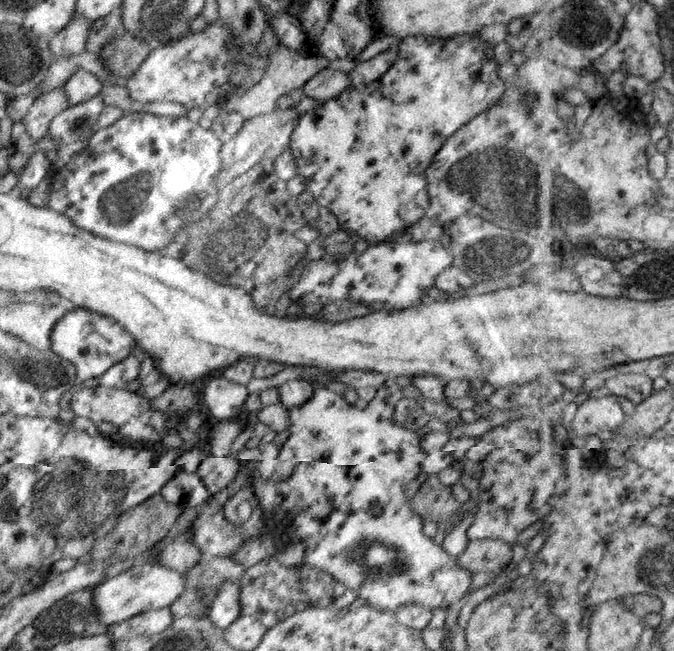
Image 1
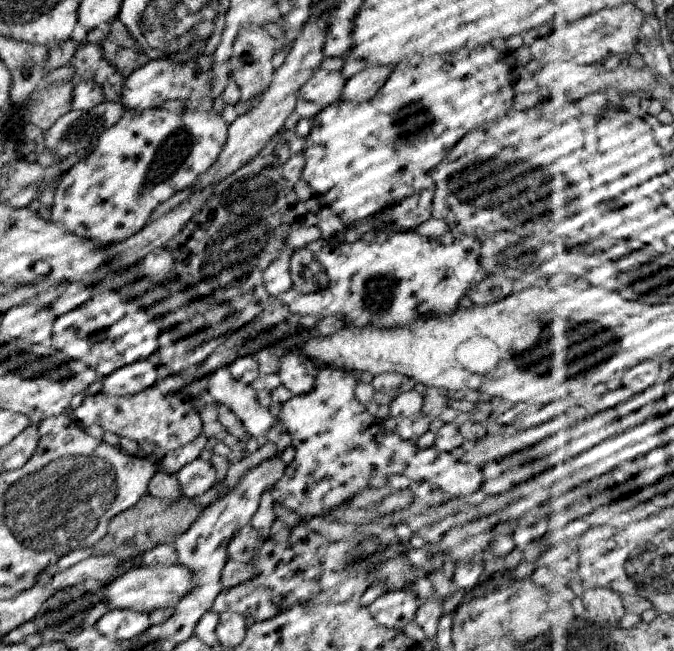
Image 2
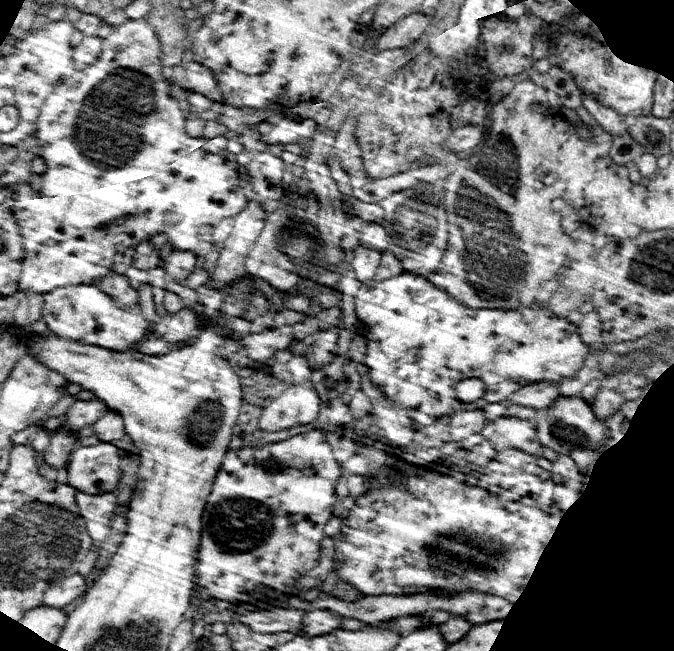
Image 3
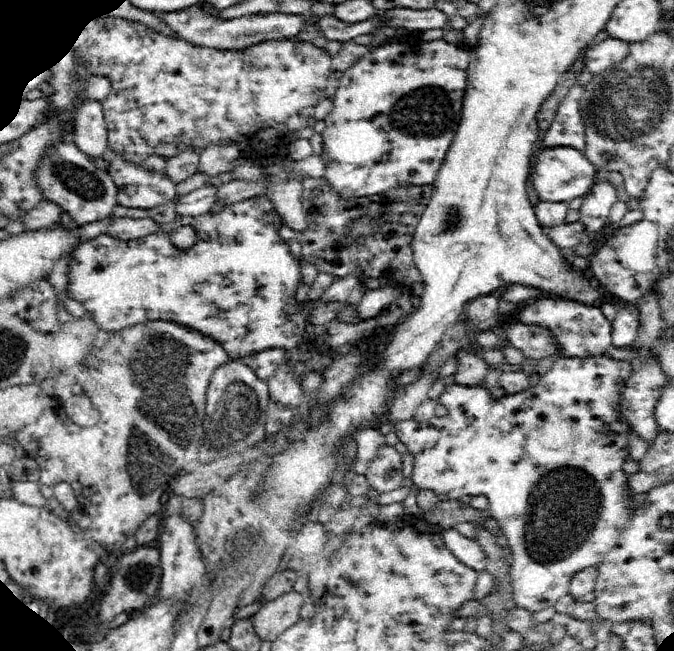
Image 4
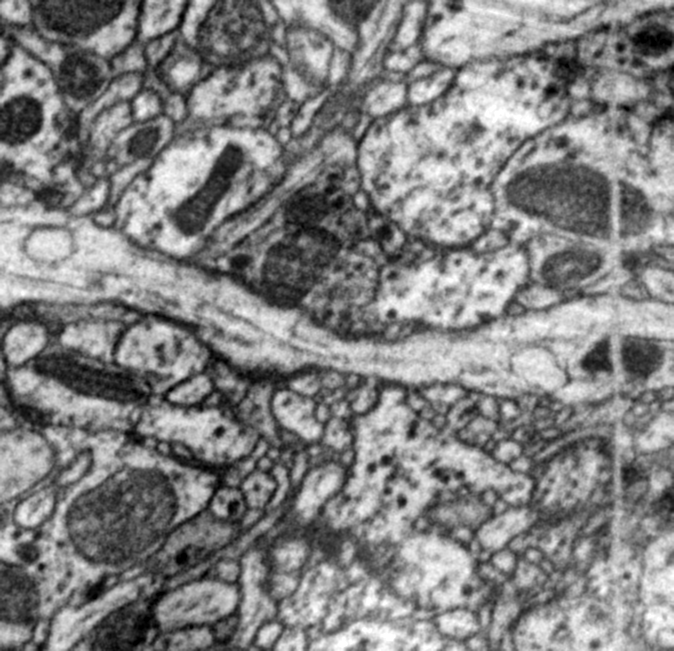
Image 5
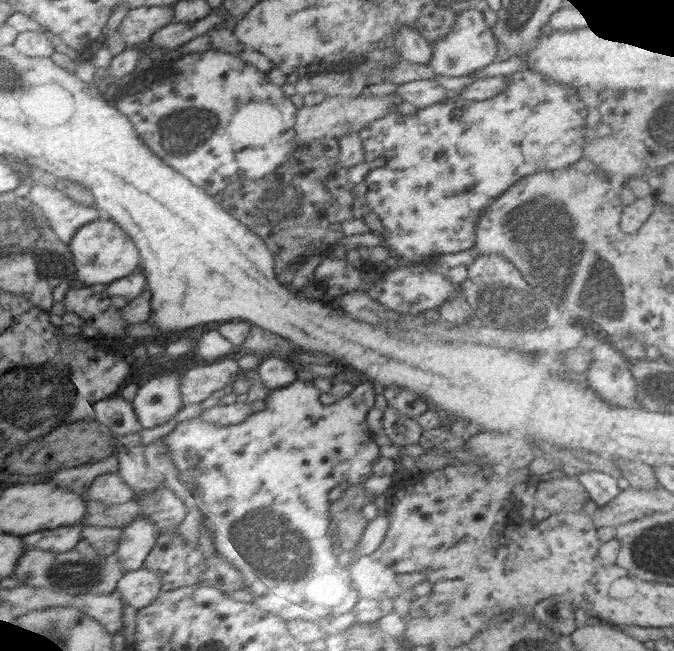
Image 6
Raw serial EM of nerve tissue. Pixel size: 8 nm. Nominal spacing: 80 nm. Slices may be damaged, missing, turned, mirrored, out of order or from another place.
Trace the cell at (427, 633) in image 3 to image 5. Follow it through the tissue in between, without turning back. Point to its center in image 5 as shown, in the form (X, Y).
(164, 1)

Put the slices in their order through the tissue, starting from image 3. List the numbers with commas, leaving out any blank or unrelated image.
3, 4, 6, 1, 5, 2

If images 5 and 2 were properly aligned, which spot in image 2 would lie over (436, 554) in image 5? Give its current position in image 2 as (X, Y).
(377, 542)

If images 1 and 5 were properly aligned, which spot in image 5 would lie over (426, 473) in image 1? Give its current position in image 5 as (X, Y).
(470, 486)

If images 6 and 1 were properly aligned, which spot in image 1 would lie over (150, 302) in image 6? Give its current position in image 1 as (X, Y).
(151, 375)

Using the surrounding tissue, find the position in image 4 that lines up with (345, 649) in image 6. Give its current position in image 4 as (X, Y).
(558, 615)

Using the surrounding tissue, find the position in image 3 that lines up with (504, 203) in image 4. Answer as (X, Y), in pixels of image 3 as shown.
(154, 438)

